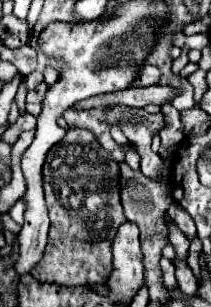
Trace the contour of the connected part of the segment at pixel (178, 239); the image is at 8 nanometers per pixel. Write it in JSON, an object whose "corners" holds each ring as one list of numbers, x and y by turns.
{"corners":[[175,223,167,225,169,227,169,239,171,239,171,245,175,247,175,253,177,253,177,261,181,261,183,265,187,265,187,251,189,251,189,239,181,233,181,229,175,227]]}

